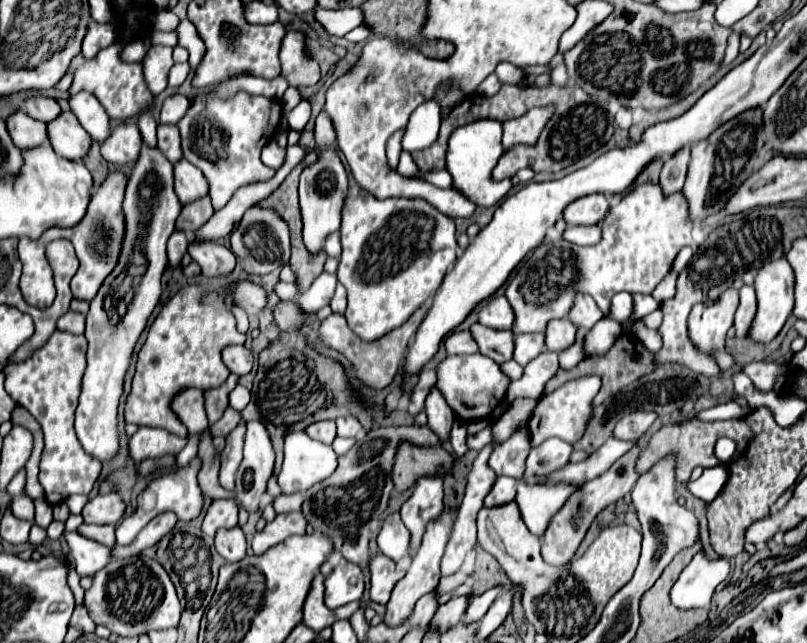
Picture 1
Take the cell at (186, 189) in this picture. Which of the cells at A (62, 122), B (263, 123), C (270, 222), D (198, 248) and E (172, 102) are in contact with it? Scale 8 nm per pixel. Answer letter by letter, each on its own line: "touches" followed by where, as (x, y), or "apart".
A: apart
B: touches (201, 172)
C: apart
D: apart
E: apart

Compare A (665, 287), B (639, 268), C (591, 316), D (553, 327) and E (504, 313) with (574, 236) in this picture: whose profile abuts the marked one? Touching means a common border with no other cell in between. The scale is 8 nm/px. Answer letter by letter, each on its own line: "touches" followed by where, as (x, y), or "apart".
A: apart
B: touches (582, 244)
C: apart
D: apart
E: apart

